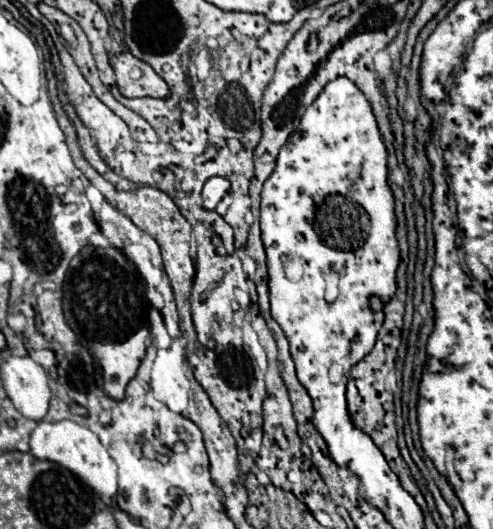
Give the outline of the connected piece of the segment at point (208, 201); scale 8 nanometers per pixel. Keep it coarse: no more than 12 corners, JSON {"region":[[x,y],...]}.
{"region":[[212,177],[202,189],[202,207],[214,209],[228,193],[230,181]]}

